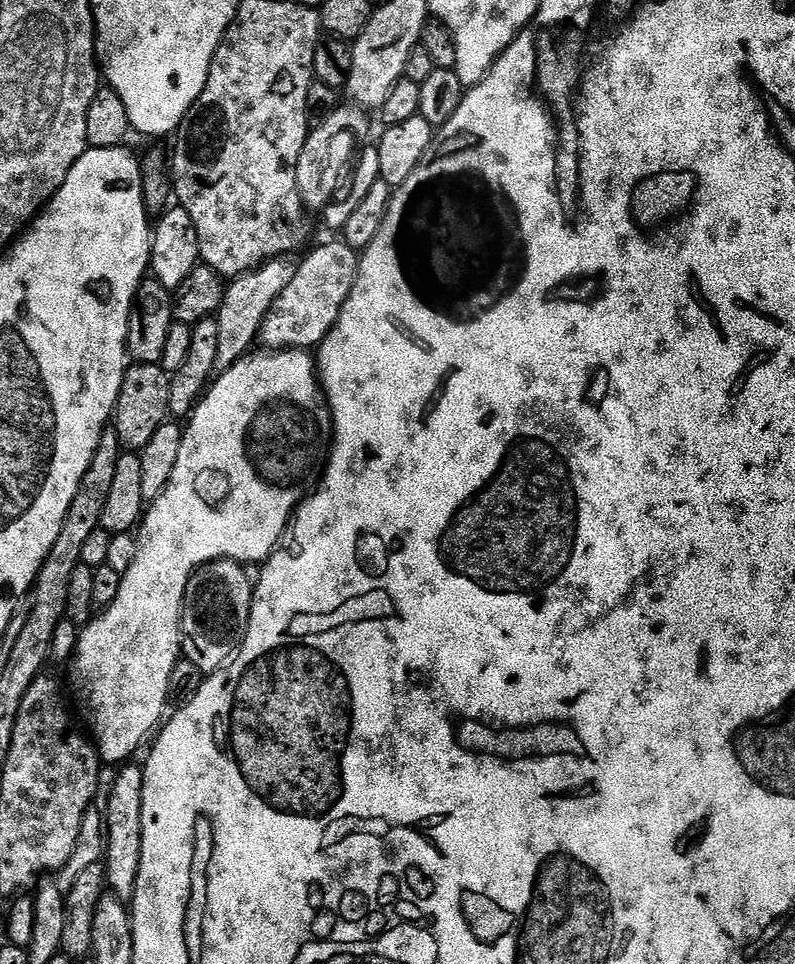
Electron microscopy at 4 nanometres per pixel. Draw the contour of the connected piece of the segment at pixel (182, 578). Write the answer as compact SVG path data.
M304 350L259 351L253 351L243 360L234 362L234 366L223 369L208 384L204 394L200 396L199 403L187 417L188 428L186 424L183 429L184 437L182 438L182 446L178 450L178 462L174 462L174 474L170 474L170 482L166 486L166 490L157 500L151 501L150 507L142 517L142 523L138 528L134 566L130 566L130 570L123 573L124 581L122 582L122 590L118 590L118 598L114 598L110 607L103 609L99 615L79 629L80 641L76 644L76 657L72 660L72 696L76 699L76 704L80 707L85 722L92 727L92 732L90 731L91 739L94 741L96 750L100 753L100 759L105 765L116 764L115 766L120 766L131 761L135 757L132 755L139 750L140 743L148 735L151 737L157 731L161 721L165 719L164 708L169 707L170 670L174 670L176 661L181 659L182 656L180 607L184 604L186 582L193 572L212 560L237 560L239 564L245 566L253 566L252 564L256 563L256 565L259 565L261 562L267 561L268 557L277 551L279 544L276 543L283 536L285 539L290 528L290 521L296 509L304 501L304 497L309 495L320 483L322 469L326 464L326 444L324 448L324 440L331 441L334 433L332 417L326 411L326 401L318 383L315 359L311 355L307 356L309 353Z

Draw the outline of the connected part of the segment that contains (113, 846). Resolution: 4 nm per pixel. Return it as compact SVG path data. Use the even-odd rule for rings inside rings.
M128 762L119 769L108 788L108 801L102 805L103 833L106 843L102 867L108 879L107 891L119 900L131 901L138 882L138 866L142 862L142 790L144 770L136 762Z

